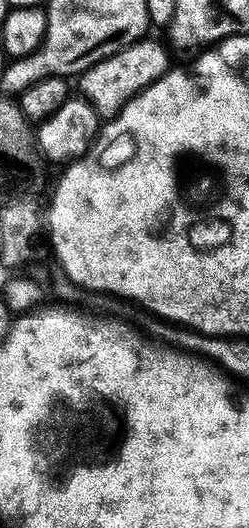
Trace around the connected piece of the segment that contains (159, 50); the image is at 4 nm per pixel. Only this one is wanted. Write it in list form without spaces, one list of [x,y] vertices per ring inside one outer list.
[[[152,37],[137,39],[135,43],[115,51],[110,57],[98,60],[78,77],[79,94],[87,99],[97,115],[111,117],[118,114],[139,91],[145,91],[170,69],[165,44],[161,43],[155,43]]]

